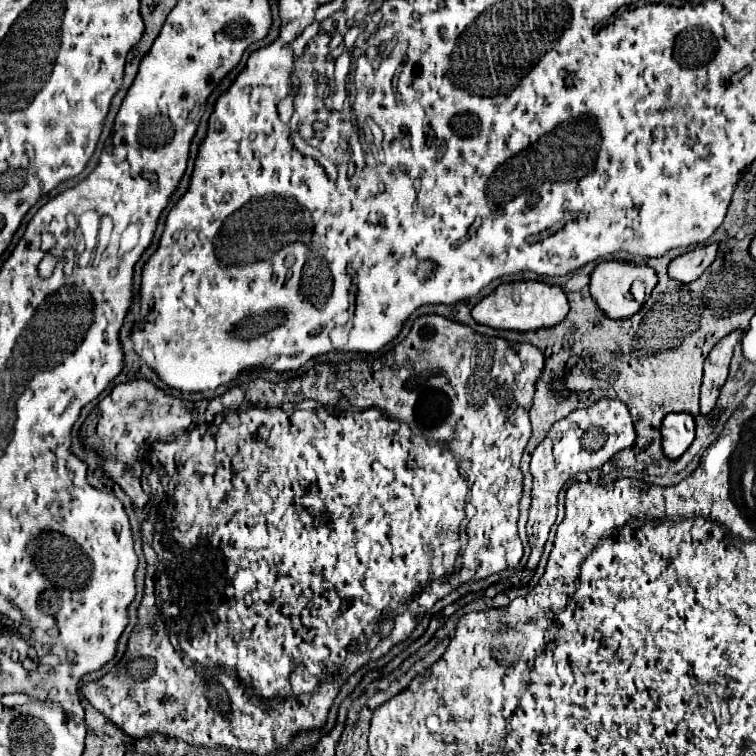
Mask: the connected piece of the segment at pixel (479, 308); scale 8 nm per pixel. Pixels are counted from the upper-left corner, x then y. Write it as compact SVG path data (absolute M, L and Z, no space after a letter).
M544 282L500 284L492 294L482 298L472 308L472 318L478 324L486 324L492 328L502 328L502 330L520 330L520 332L554 326L562 322L566 314L568 314L568 300L566 300L564 290L560 286L550 286Z

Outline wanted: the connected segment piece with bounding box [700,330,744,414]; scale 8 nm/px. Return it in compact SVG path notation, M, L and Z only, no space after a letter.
M740 330L730 332L708 354L706 364L704 364L704 382L702 382L702 396L700 396L702 414L710 414L714 410L716 400L720 396L720 388L728 378L728 368L730 368L730 360L734 354L734 346L742 340L742 336L744 332Z

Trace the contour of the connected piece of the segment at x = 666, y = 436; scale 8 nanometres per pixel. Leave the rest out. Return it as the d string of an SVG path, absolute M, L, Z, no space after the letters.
M672 412L662 422L662 448L672 460L680 458L694 440L694 418L686 412Z

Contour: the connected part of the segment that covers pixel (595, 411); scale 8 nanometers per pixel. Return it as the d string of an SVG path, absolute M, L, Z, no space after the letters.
M598 400L590 408L584 410L574 410L568 414L568 418L556 422L548 436L542 440L542 444L532 452L532 462L530 470L534 476L534 488L532 488L532 506L530 506L530 530L528 530L528 540L530 540L530 558L526 564L528 574L522 578L522 586L528 584L532 570L536 568L544 544L548 540L548 530L556 520L556 496L560 488L572 480L576 474L592 470L608 462L616 452L632 446L636 438L634 422L628 412L628 406L622 400Z

